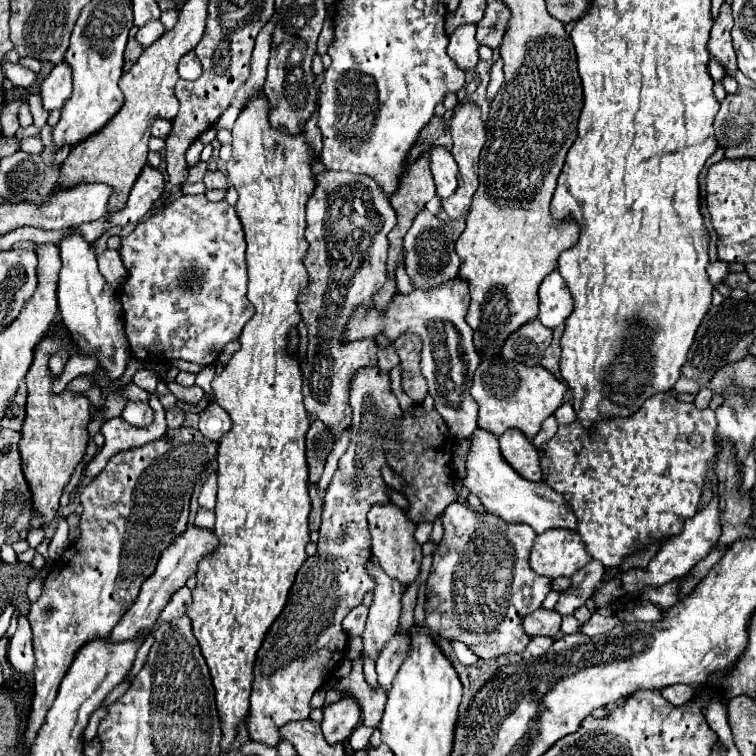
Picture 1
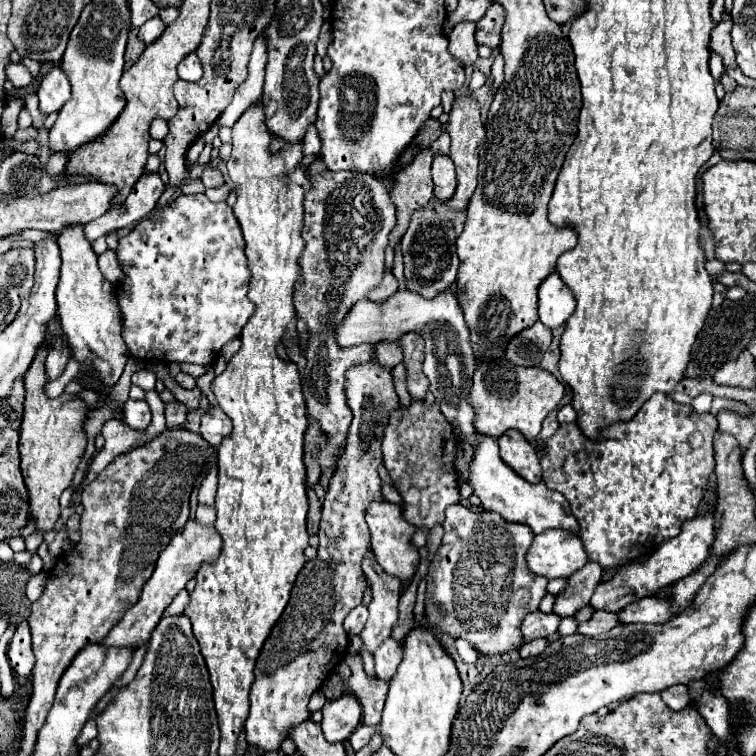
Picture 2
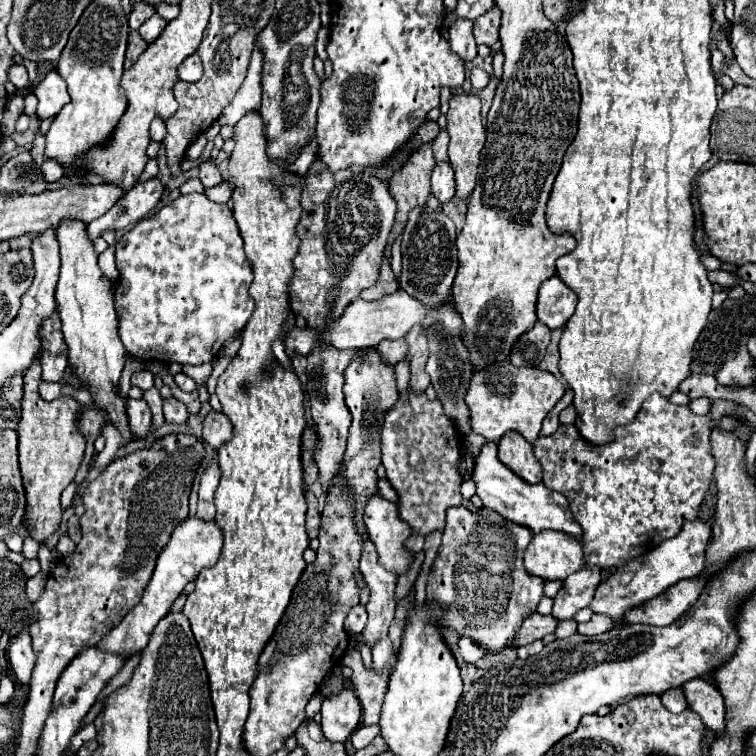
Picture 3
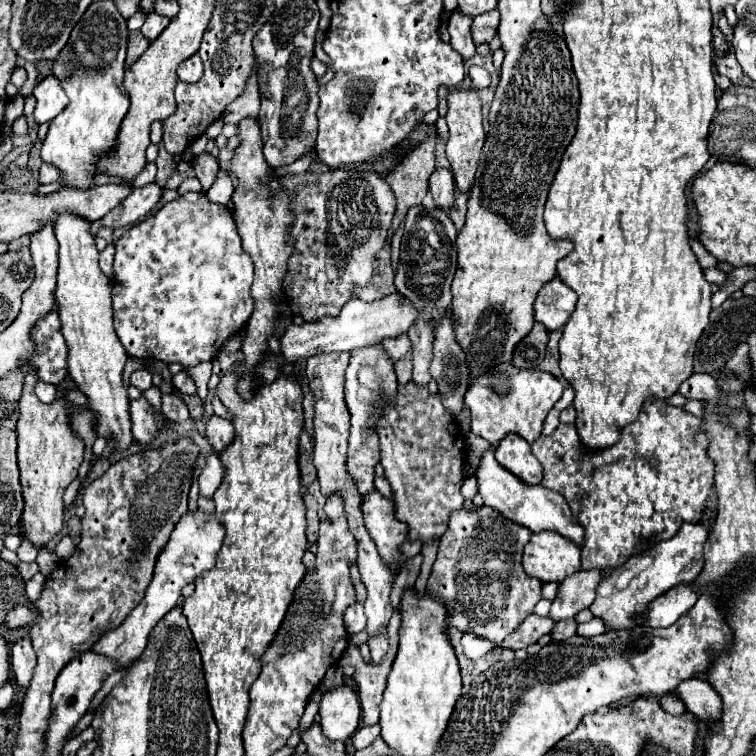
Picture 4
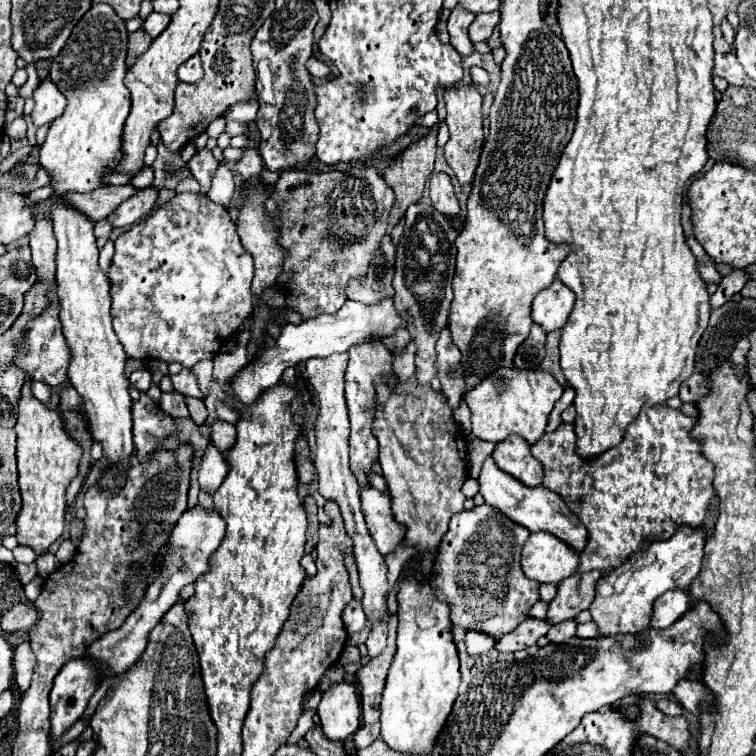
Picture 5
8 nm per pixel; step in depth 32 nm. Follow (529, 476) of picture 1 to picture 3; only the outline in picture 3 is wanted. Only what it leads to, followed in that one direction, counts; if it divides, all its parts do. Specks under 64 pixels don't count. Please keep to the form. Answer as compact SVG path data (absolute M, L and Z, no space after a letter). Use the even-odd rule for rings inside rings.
M506 432L498 442L498 458L506 464L514 474L524 478L530 484L538 484L542 480L540 462L534 456L532 444L526 442L518 432Z

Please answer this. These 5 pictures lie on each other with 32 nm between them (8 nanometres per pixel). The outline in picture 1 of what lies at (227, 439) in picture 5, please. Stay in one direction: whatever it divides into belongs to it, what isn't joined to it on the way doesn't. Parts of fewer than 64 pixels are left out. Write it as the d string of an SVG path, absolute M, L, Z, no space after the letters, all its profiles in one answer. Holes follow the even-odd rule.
M210 402L202 412L200 412L200 432L218 442L222 438L222 434L226 434L230 430L232 422L228 412L224 412L224 408L220 408L216 402Z

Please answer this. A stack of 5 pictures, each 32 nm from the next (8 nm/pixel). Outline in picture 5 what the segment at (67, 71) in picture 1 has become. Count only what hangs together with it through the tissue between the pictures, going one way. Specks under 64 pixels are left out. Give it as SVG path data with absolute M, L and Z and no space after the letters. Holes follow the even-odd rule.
M50 78L42 80L42 84L34 90L34 100L36 100L36 106L32 112L32 120L36 126L50 124L56 116L64 112L68 104L66 96L58 90L58 86Z

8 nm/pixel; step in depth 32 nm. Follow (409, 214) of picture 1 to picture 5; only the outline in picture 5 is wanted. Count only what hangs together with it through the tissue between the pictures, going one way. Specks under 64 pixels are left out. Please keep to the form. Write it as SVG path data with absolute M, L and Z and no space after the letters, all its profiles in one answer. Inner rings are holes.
M438 126L420 140L404 150L392 166L384 172L384 180L390 184L395 197L394 206L390 212L390 231L404 218L410 204L418 204L424 194L424 186L428 176L434 170L434 152L436 152L436 132Z

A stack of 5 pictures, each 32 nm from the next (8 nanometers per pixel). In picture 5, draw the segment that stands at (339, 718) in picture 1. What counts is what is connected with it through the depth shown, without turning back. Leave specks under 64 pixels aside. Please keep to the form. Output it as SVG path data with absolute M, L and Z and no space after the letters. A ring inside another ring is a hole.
M342 682L326 690L318 704L318 716L322 730L330 740L346 740L348 736L352 736L360 728L360 698L356 688L352 684Z

